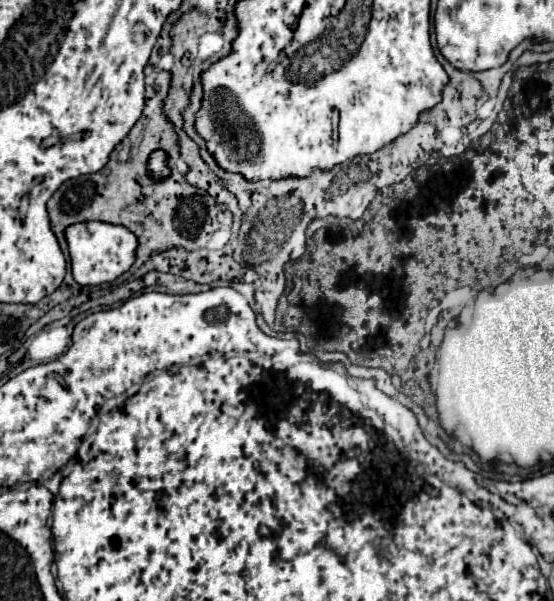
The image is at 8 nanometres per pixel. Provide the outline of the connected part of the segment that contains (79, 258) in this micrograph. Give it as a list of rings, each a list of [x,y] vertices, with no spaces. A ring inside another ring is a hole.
[[[81,222],[81,224],[69,226],[65,236],[69,244],[69,254],[71,254],[73,278],[77,284],[91,286],[91,284],[113,282],[123,272],[127,272],[135,262],[137,236],[123,226],[113,226],[105,222]]]

